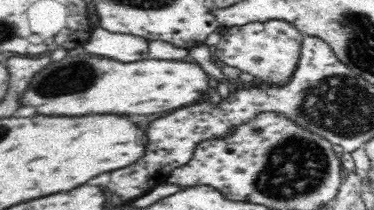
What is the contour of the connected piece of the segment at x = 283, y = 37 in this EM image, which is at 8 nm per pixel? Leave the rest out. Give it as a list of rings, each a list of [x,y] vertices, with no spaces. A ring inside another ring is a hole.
[[[283,19],[256,21],[243,26],[221,29],[222,39],[214,47],[214,55],[226,66],[236,67],[269,85],[286,85],[300,61],[301,43],[304,35]]]

